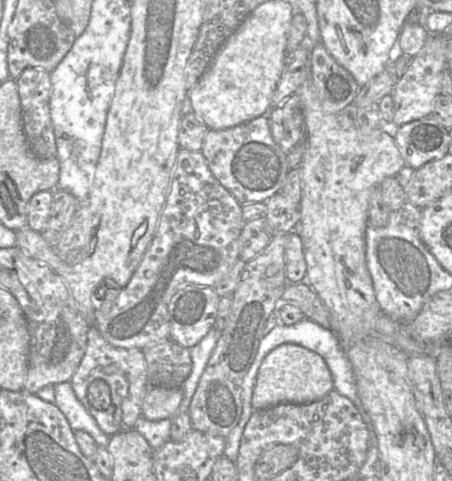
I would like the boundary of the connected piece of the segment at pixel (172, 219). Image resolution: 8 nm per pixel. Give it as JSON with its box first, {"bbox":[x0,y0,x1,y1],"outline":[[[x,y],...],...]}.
{"bbox":[94,148,244,350],"outline":[[[179,148],[169,192],[153,239],[116,299],[103,298],[104,304],[95,310],[94,326],[108,343],[118,348],[142,350],[157,344],[155,342],[171,340],[168,304],[172,296],[189,284],[214,287],[228,274],[240,259],[239,237],[244,223],[242,204],[214,177],[201,151]]]}

